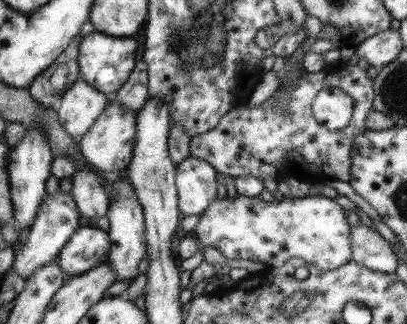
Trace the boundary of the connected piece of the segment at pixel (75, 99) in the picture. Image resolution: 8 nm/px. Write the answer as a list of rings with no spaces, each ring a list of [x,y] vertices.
[[[83,80],[66,87],[63,94],[55,108],[59,124],[68,135],[79,139],[103,112],[107,97]]]

